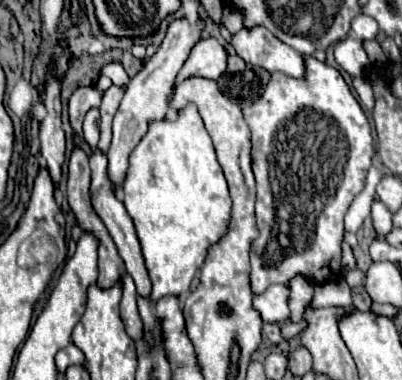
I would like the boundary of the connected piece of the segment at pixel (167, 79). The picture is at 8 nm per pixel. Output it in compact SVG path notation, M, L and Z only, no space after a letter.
M188 18L172 20L158 50L146 60L142 70L130 80L126 94L120 102L120 108L114 116L114 126L112 126L114 138L112 138L110 150L108 150L108 176L114 186L122 184L124 172L128 168L128 154L144 136L144 132L148 128L148 120L160 120L166 116L166 112L170 108L170 96L172 96L172 88L174 88L176 76L178 76L178 70L182 68L182 64L190 56L192 48L198 44L202 30L204 30L202 18L198 18L194 24L190 24Z

